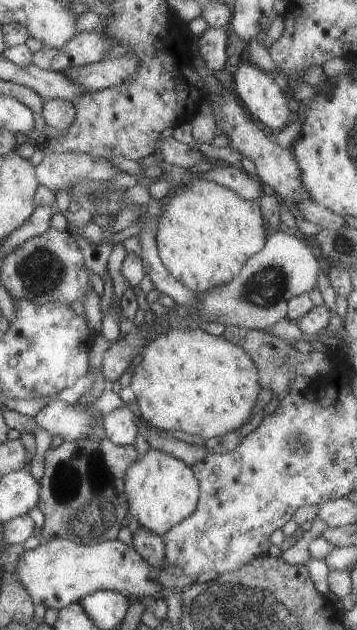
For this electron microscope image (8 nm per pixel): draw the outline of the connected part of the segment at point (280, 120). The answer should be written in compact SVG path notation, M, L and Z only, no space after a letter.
M243 59L231 78L234 95L254 119L274 132L288 124L285 95L267 72Z

